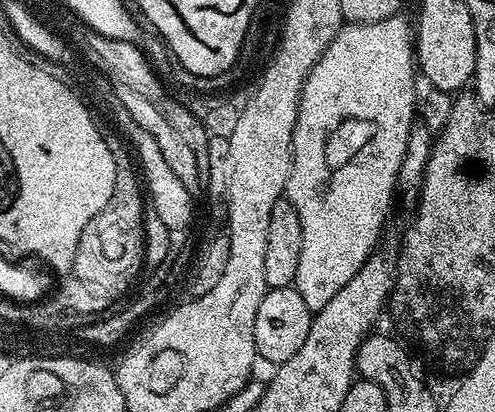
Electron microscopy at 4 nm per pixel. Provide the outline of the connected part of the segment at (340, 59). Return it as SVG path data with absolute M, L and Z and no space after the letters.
M396 16L394 18L381 18L375 22L354 22L348 21L346 24L339 27L335 38L325 48L323 55L313 64L313 68L307 74L307 79L303 85L303 91L299 97L299 111L297 112L297 124L293 128L293 136L291 137L291 175L287 181L287 188L285 191L285 197L291 201L297 208L297 216L301 216L301 264L297 264L297 276L294 280L294 287L299 291L301 300L305 300L305 304L312 312L318 312L321 308L325 308L325 304L329 304L329 300L333 300L333 296L337 296L337 292L345 284L349 284L349 280L353 280L353 276L356 272L363 267L365 260L370 258L373 251L376 249L375 241L379 238L379 233L383 230L383 225L387 222L387 209L391 206L391 193L397 190L397 183L399 181L399 169L401 168L401 160L405 156L405 148L407 147L407 141L409 140L409 132L411 131L411 123L417 116L417 90L415 94L415 74L417 78L417 68L413 63L413 34L410 27L407 28L407 22L403 19L403 16Z

